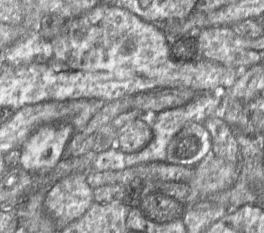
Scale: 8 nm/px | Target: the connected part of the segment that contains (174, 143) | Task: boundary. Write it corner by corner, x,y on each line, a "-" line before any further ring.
187,123
169,142
166,162
196,166
210,155
211,136
203,123

